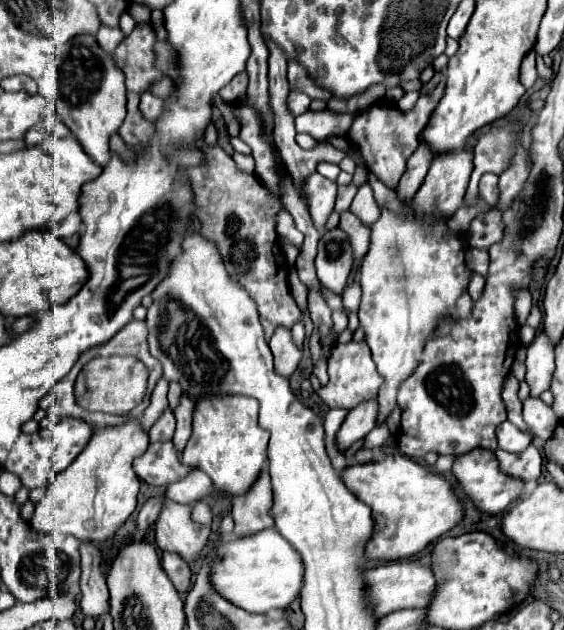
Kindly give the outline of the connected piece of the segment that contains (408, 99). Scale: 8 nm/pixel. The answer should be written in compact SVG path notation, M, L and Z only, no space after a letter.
M419 90L406 92L405 95L398 102L398 108L403 112L409 111L410 109L412 109L412 107L414 107L419 97Z

